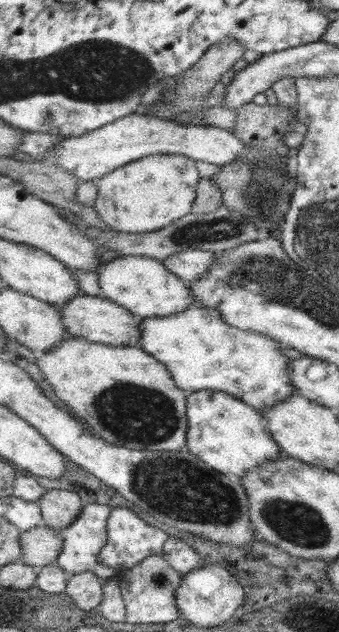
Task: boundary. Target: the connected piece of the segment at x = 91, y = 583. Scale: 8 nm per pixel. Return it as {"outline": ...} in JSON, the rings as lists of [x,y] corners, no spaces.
{"outline":[[[92,571],[73,574],[69,579],[66,593],[73,600],[80,613],[98,611],[104,600],[103,579]]]}

